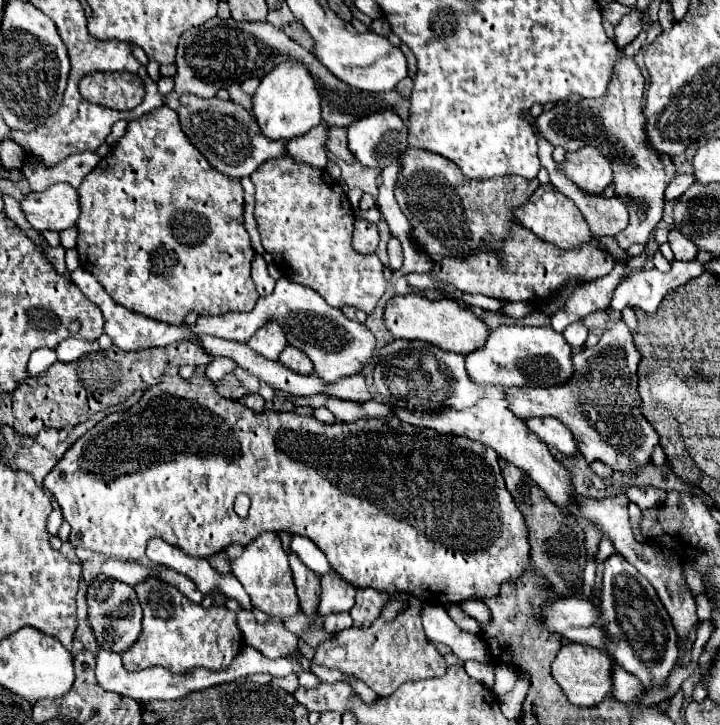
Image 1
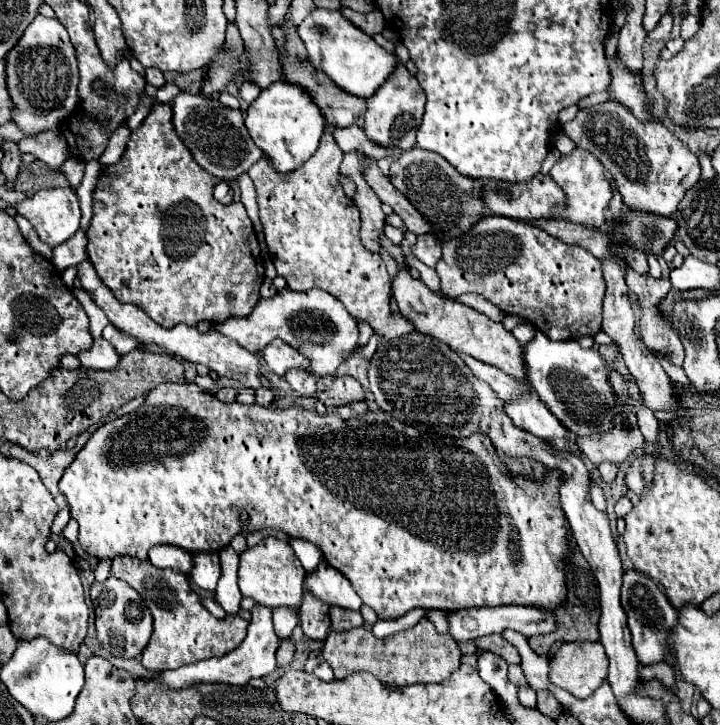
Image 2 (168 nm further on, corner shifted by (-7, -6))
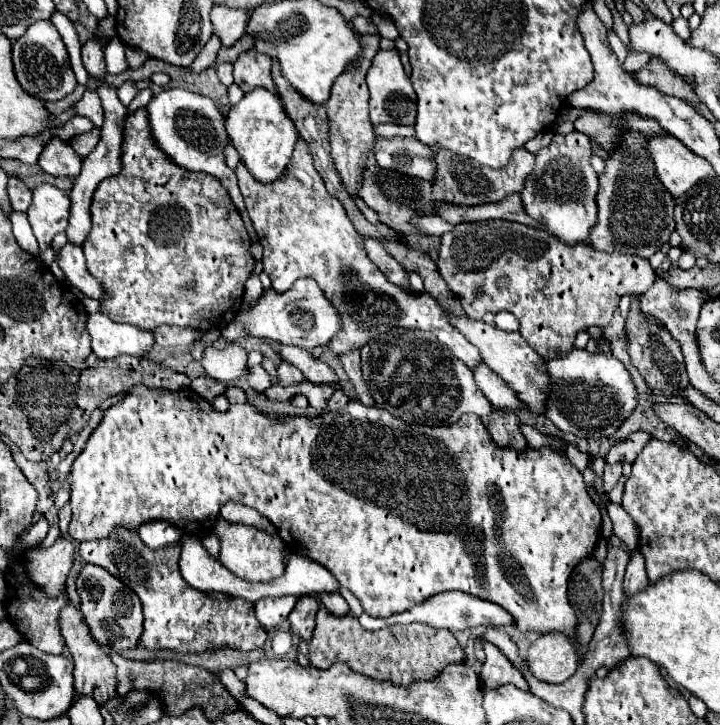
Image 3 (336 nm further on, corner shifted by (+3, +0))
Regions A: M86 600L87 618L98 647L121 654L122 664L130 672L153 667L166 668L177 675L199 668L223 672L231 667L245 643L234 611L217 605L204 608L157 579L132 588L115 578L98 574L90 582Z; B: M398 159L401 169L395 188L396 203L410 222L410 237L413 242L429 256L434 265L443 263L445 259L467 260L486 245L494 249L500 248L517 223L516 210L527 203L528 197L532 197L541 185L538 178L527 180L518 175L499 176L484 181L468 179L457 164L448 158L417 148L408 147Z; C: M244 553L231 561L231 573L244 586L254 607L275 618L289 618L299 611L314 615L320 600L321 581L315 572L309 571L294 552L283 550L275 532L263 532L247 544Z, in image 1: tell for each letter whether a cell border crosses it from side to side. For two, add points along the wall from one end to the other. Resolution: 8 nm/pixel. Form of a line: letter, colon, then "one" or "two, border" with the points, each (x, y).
A: two, border (135, 588), (137, 600), (142, 610), (141, 630), (133, 643), (121, 655)
B: one
C: two, border (289, 553), (287, 560), (296, 588), (300, 610)

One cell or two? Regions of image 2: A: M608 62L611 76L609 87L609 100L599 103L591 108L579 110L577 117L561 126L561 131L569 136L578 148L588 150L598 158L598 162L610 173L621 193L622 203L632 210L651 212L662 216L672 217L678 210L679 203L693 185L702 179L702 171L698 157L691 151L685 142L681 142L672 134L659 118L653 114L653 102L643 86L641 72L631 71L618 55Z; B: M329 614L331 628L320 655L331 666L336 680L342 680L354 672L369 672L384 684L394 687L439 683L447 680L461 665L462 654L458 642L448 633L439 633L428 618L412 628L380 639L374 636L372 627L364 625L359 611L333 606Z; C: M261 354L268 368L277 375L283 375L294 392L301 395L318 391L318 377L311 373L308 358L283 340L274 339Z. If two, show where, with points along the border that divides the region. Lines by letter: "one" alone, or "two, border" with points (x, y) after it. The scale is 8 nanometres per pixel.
A: two, border (609, 99), (623, 105), (640, 121), (659, 121)
B: two, border (363, 625), (341, 631), (330, 630)
C: two, border (310, 371), (308, 369), (292, 368), (284, 375)

